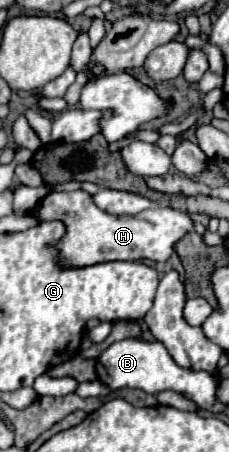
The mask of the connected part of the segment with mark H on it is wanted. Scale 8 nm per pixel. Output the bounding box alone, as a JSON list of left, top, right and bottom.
[34,190,194,266]

